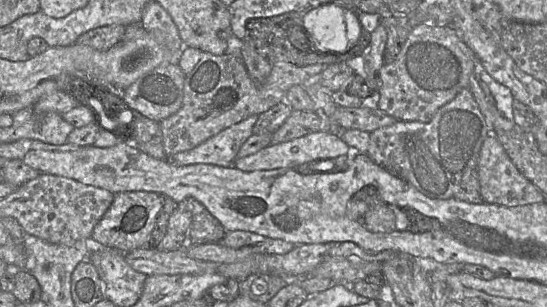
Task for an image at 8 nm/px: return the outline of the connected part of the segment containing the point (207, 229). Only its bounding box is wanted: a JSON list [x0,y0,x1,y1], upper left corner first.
[186,197,226,245]

